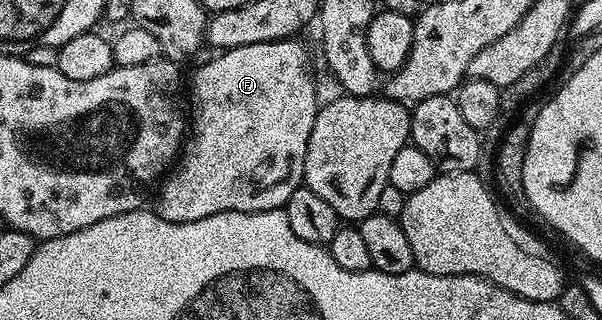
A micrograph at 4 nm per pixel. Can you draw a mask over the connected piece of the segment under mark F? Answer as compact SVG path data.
M298 39L285 41L265 41L252 43L244 47L227 49L214 55L211 61L206 61L194 73L194 78L188 81L188 132L184 144L172 166L161 182L162 190L158 193L156 212L168 223L192 223L196 219L204 219L208 215L216 215L224 211L244 211L259 213L265 209L281 209L286 201L302 184L304 171L304 155L308 151L308 135L312 135L312 123L316 123L316 115L320 108L318 89L314 86L314 77L310 74L310 57Z

